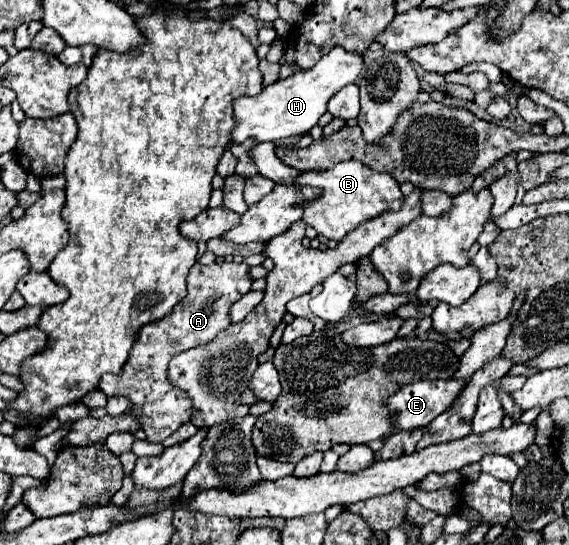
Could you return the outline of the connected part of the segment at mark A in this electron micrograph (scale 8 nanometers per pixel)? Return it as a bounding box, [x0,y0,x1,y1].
[99,261,251,443]

